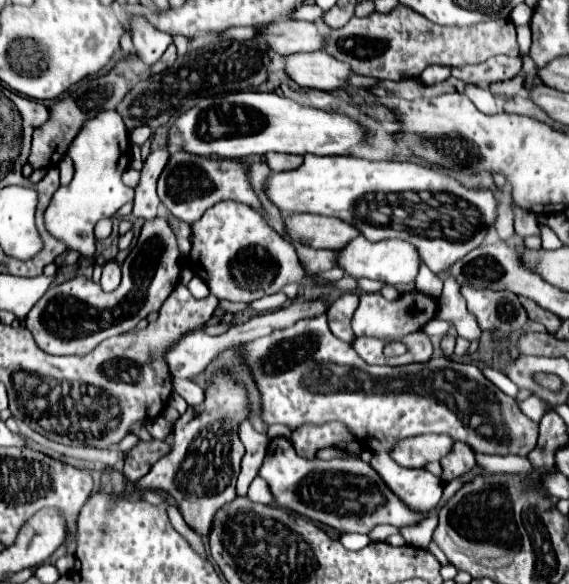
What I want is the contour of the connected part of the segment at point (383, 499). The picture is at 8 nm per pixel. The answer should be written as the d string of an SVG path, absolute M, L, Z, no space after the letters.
M284 437L270 441L260 477L268 483L278 507L344 533L370 533L378 525L404 527L430 517L430 513L414 513L404 501L398 501L370 463L362 459L304 459L296 455L292 443Z

